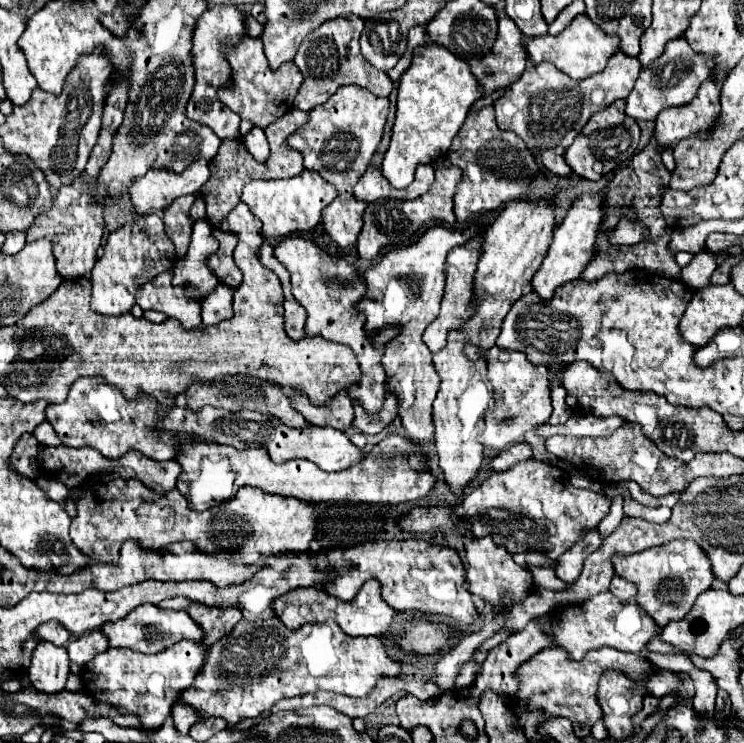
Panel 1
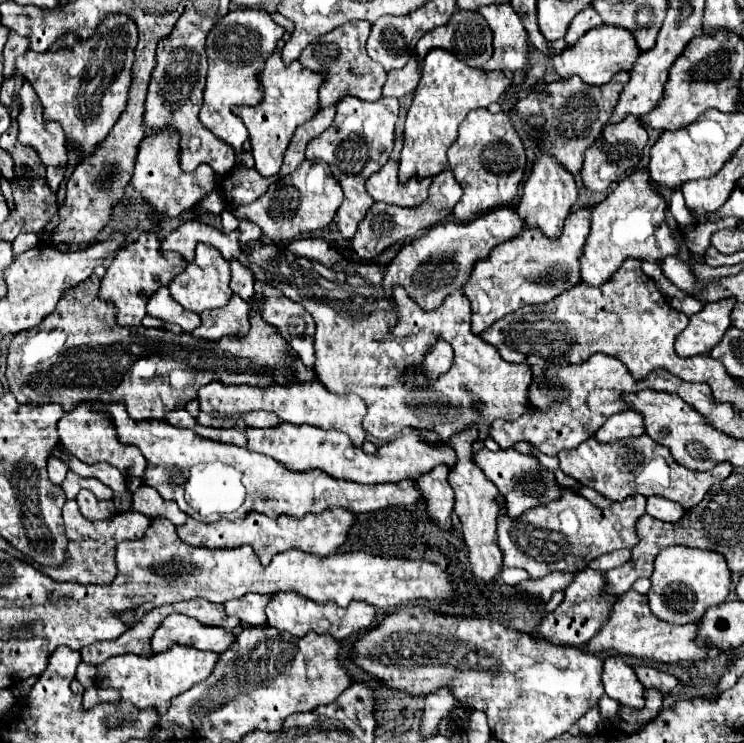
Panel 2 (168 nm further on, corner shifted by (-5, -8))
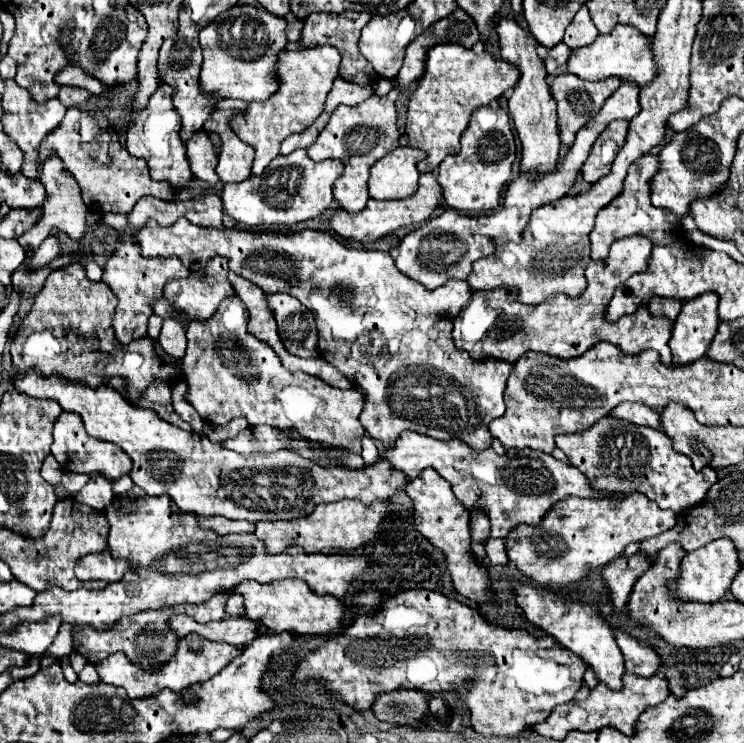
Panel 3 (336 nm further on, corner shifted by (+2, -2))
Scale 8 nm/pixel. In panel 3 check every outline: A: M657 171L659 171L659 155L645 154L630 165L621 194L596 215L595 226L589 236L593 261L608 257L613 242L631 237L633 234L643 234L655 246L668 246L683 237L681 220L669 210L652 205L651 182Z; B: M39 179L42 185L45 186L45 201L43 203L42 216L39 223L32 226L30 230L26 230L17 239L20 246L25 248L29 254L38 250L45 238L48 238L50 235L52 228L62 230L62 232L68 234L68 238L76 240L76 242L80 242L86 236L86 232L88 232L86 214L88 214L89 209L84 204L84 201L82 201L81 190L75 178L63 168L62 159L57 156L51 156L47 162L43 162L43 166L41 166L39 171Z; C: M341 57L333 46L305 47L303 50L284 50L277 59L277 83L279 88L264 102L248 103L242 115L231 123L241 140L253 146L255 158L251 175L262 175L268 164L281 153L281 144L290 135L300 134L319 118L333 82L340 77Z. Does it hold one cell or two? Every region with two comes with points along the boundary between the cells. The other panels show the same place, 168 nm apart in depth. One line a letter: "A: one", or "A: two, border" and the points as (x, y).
A: one
B: one
C: one

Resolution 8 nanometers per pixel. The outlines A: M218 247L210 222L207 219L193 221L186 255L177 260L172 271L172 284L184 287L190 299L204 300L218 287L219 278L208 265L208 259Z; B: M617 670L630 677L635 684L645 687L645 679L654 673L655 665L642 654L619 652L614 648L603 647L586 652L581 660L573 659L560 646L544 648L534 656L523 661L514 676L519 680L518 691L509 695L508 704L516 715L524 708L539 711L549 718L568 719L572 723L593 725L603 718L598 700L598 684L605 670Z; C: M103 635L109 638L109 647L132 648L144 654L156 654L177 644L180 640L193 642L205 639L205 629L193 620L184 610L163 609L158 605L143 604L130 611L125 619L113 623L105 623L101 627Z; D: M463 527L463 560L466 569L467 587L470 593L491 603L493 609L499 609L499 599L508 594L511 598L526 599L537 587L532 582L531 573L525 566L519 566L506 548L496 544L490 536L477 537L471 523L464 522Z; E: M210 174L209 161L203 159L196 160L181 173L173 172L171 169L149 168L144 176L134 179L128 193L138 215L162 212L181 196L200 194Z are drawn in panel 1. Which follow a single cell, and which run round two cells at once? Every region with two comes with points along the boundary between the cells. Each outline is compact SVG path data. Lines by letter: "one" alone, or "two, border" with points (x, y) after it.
A: one
B: one
C: one
D: one
E: one

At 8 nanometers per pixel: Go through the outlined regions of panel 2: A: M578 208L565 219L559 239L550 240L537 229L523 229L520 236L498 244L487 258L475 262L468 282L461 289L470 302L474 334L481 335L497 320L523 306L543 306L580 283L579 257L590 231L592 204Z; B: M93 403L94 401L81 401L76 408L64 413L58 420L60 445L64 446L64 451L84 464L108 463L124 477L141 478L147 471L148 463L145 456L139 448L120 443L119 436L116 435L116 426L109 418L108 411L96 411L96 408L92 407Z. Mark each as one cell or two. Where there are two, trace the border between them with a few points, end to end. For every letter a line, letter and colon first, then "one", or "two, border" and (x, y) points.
A: one
B: one

